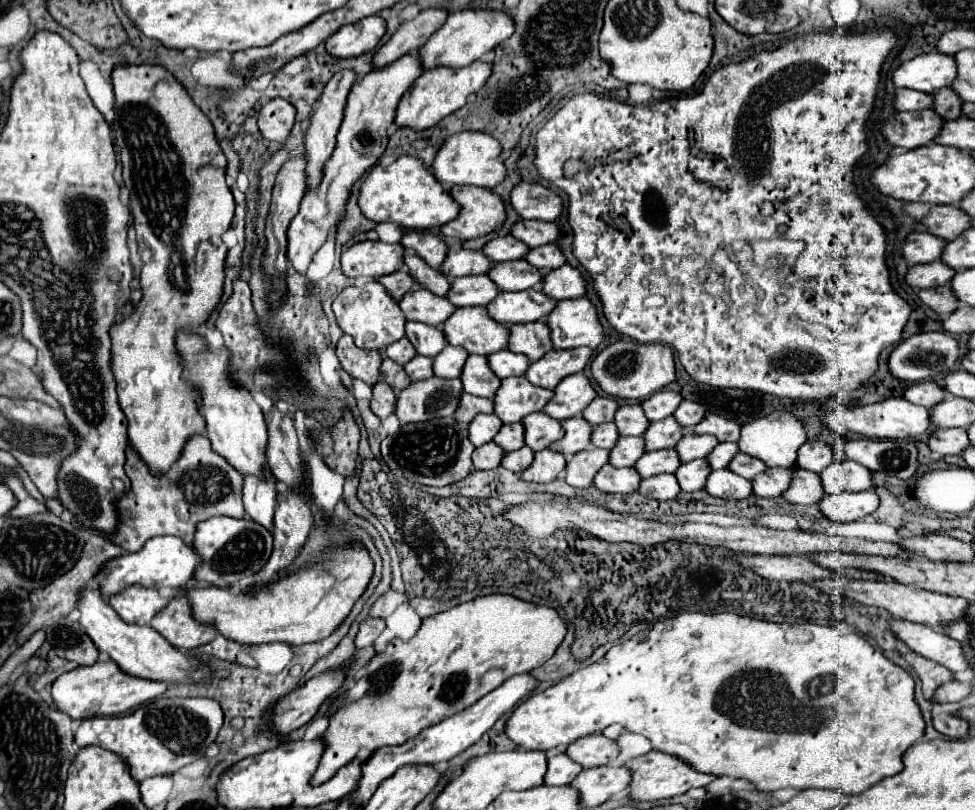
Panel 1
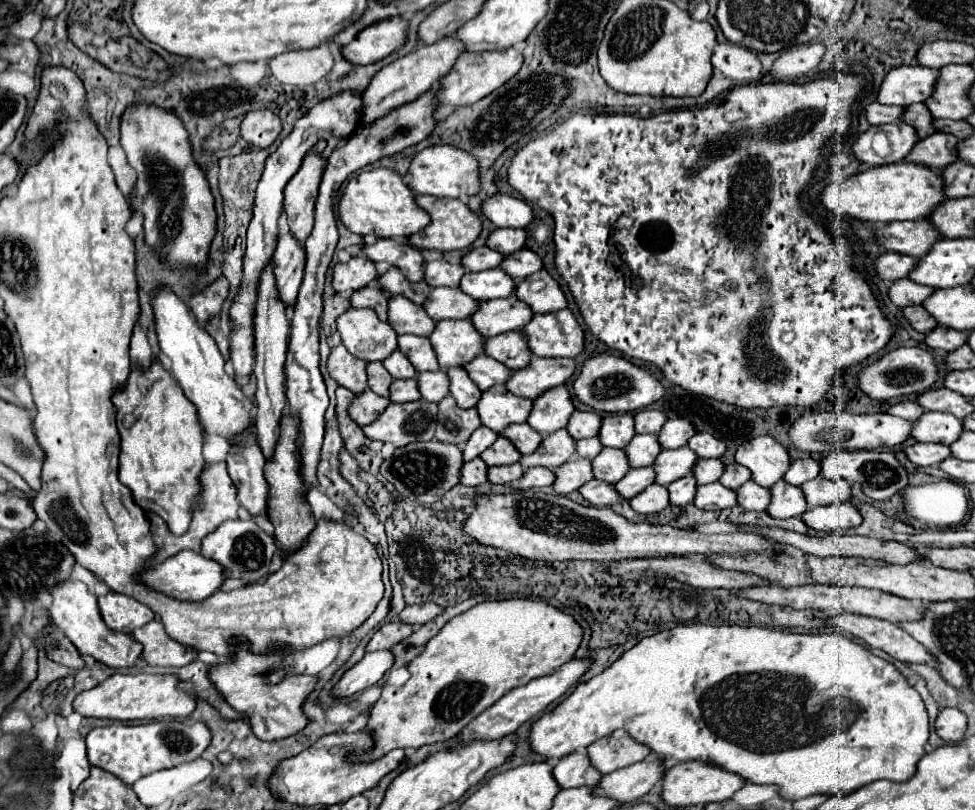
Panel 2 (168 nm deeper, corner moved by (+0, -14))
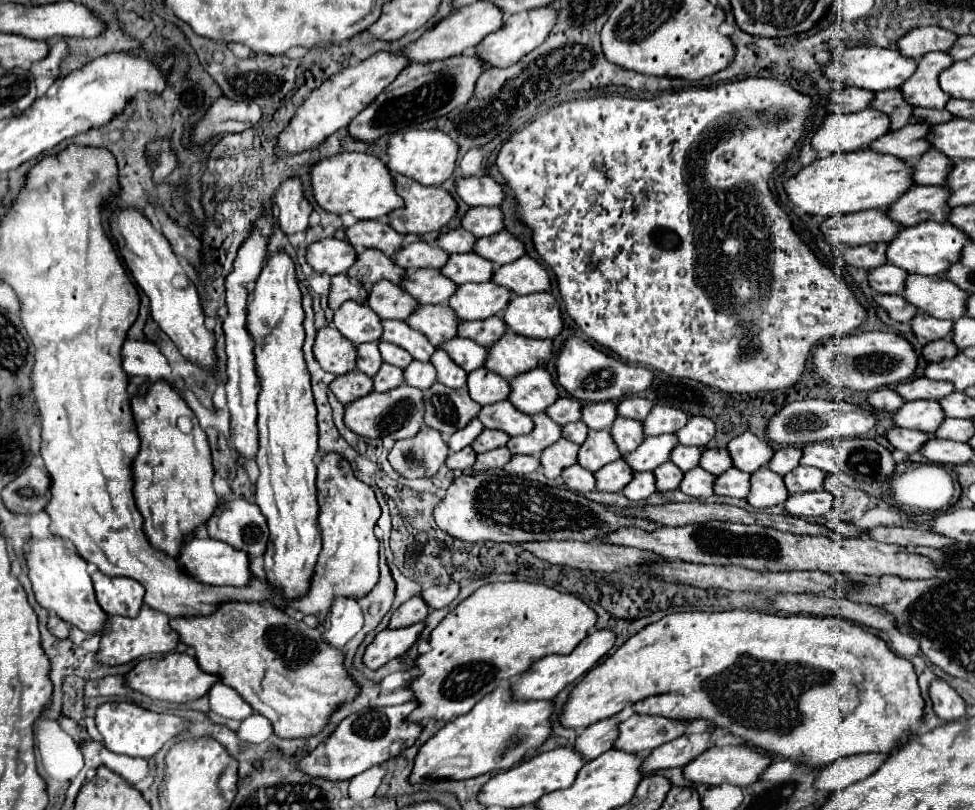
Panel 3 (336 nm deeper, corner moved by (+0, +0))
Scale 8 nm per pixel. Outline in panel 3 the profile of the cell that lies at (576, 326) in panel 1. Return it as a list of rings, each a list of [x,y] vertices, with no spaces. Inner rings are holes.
[[[549,292],[515,296],[505,308],[503,320],[527,338],[555,338],[563,330],[561,308]]]

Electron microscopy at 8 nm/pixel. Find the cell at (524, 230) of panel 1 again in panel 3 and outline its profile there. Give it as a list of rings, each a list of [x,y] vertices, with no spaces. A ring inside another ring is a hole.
[[[471,208],[467,216],[463,218],[463,228],[473,232],[477,238],[493,236],[501,230],[505,230],[503,224],[503,212],[499,208]]]

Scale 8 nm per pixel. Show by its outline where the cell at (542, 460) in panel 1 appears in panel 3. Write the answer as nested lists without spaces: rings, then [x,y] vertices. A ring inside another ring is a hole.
[[[515,456],[505,464],[505,472],[511,476],[525,476],[529,472],[535,472],[541,466],[537,456]]]

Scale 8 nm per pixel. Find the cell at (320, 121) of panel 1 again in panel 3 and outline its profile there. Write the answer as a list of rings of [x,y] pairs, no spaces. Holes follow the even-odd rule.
[[[293,176],[293,178],[287,178],[285,182],[281,182],[275,204],[279,208],[277,222],[285,234],[295,234],[295,232],[307,230],[313,206],[305,196],[305,186],[303,186],[301,178]]]

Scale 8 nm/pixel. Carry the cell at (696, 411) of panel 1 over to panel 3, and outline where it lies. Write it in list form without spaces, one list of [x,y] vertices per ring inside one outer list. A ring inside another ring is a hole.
[[[655,406],[653,412],[645,418],[643,428],[647,436],[659,436],[665,432],[677,432],[685,426],[687,414],[673,406]]]

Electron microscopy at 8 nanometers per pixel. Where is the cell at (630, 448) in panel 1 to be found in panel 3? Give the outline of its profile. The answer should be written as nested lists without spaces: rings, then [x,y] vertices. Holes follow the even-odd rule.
[[[609,430],[589,432],[585,444],[579,450],[579,464],[591,472],[597,472],[609,462],[615,462],[621,458],[621,452],[617,450],[617,444],[613,442],[613,436]]]

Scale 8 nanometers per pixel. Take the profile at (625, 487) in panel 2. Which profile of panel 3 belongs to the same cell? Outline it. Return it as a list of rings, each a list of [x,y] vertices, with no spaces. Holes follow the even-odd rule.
[[[617,460],[617,462],[597,470],[595,478],[597,478],[597,490],[621,492],[631,482],[633,470],[625,460]]]

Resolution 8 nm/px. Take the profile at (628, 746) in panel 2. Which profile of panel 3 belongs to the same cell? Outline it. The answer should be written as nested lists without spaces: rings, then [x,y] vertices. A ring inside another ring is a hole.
[[[633,714],[629,720],[619,724],[619,736],[613,748],[631,754],[651,752],[653,748],[681,736],[687,726],[689,722],[677,722],[661,716]]]

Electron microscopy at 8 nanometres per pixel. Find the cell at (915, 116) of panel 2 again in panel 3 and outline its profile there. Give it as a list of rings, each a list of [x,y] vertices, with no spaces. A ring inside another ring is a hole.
[[[901,90],[877,92],[875,100],[873,100],[873,108],[889,114],[893,130],[903,128],[905,124],[913,122],[913,106],[903,98]]]

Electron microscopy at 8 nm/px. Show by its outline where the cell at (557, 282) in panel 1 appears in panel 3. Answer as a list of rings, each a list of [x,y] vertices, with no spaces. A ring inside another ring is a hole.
[[[531,256],[505,264],[493,272],[493,282],[509,288],[513,294],[533,294],[551,290],[551,278],[547,270]]]

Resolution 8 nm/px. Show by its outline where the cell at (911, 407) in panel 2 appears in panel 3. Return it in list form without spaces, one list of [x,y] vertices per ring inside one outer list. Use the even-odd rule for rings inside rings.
[[[893,388],[875,390],[867,400],[873,406],[873,410],[885,410],[885,412],[897,412],[905,404],[905,400]]]

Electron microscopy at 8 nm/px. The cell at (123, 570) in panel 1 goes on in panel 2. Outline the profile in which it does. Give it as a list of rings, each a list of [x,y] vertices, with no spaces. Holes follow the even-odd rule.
[[[185,550],[185,552],[179,552],[179,554],[171,556],[163,564],[155,564],[149,570],[141,572],[141,580],[147,586],[151,586],[151,588],[155,588],[155,590],[159,590],[159,592],[163,592],[163,594],[167,594],[171,598],[205,600],[205,598],[209,598],[211,594],[215,594],[221,588],[221,584],[225,582],[225,570],[215,560],[209,560],[209,558],[205,558],[205,556],[197,554],[197,552]]]

